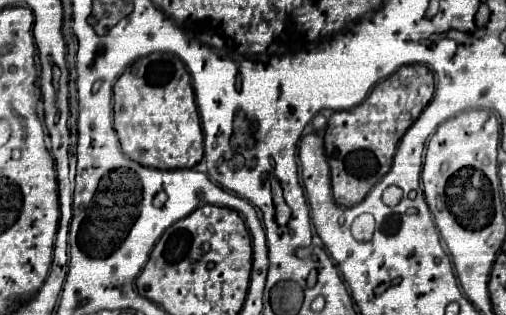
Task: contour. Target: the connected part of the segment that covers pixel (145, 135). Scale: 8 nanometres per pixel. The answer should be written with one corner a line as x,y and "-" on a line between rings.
151,53
125,69
115,83
115,131
123,153
145,167
191,169
203,159
203,131
189,71
171,53

